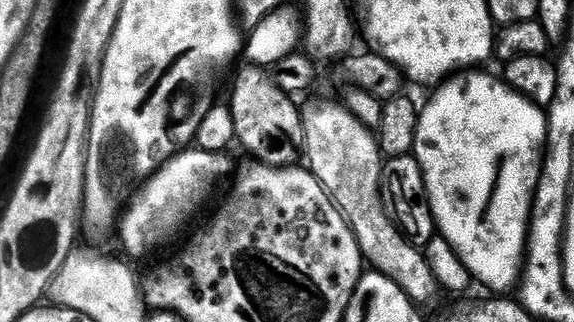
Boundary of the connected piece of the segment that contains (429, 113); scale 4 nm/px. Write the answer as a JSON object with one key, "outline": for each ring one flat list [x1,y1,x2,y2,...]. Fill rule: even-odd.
{"outline":[[483,72,456,73,454,76,446,79,434,91,436,94,428,100,427,107,424,105,419,112,417,140,415,141,413,156,419,162,419,167,423,173,425,188,427,189,427,199,435,217,436,231,442,234,445,240,449,240,449,244,453,244,453,252,457,252,457,256,461,256,461,264,465,264,465,268,469,268,472,279,478,285,480,282,481,285,495,290,491,292,507,292,507,289,511,285,512,289,520,279,521,269,525,261,527,228,531,225,531,205,535,199,535,189,541,176,543,156,547,145,547,115,540,107,534,106,528,98,512,90,506,81,500,80,498,77,496,77,497,79,490,78,487,74,479,73]]}

